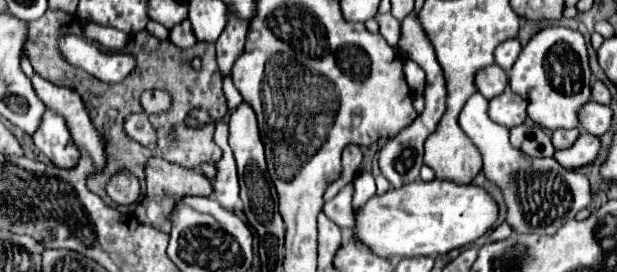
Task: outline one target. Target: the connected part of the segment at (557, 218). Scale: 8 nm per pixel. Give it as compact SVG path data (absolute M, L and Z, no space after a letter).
M472 94L460 112L458 124L472 144L482 154L482 172L488 182L500 188L506 202L506 222L514 234L546 234L552 236L556 230L572 220L582 208L592 202L588 178L580 172L562 168L554 158L530 158L520 150L512 148L508 140L508 128L492 122L486 114L488 100L482 94Z

